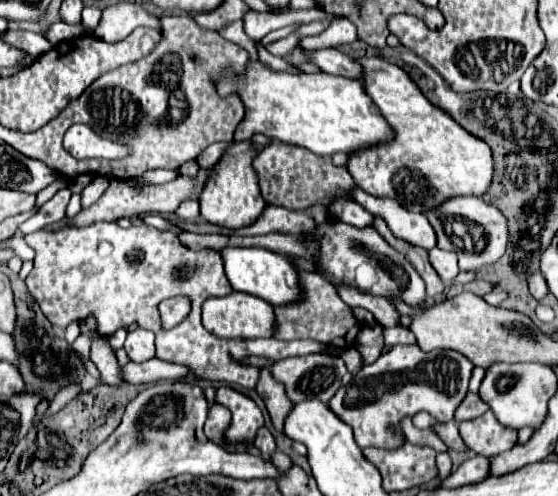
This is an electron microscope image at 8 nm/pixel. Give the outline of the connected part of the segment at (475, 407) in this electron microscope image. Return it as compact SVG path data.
M468 392L464 402L458 406L454 420L458 420L458 422L462 422L462 420L474 420L476 416L482 416L486 410L488 410L488 404L482 402L478 394Z

